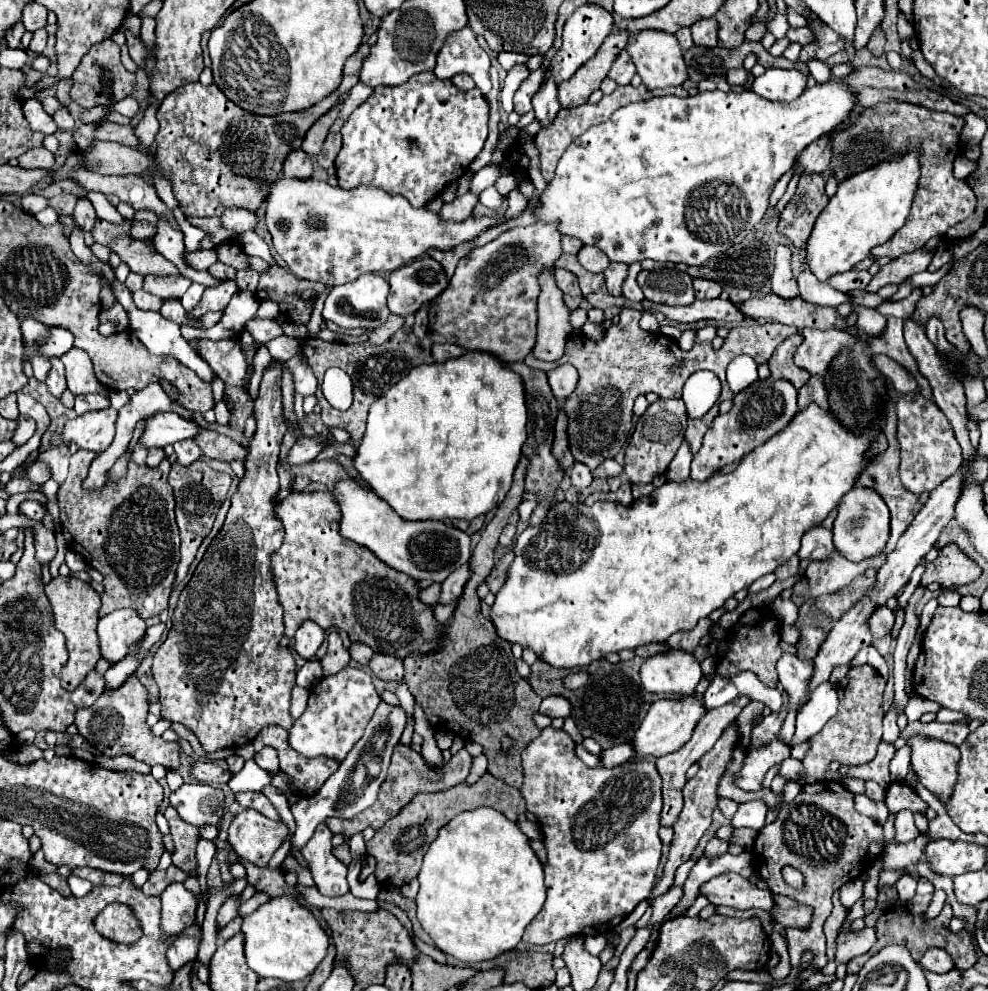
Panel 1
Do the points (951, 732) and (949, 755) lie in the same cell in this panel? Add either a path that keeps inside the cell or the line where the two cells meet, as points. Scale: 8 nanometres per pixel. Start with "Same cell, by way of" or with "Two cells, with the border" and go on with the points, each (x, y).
Two cells, with the border (907, 741), (908, 738), (911, 738), (914, 734), (919, 734), (923, 737), (938, 739), (939, 741), (944, 741), (945, 743), (956, 745), (959, 748)

